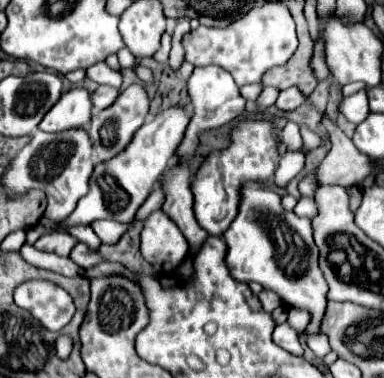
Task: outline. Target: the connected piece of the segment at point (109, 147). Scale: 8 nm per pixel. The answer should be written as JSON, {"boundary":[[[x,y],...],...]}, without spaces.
{"boundary":[[[130,85],[124,93],[118,95],[118,99],[112,107],[108,107],[92,117],[88,135],[90,135],[90,141],[94,145],[98,161],[108,161],[108,159],[116,157],[116,153],[122,153],[128,147],[134,133],[142,127],[142,123],[146,119],[148,105],[150,105],[150,99],[146,95],[146,89],[142,85]]]}

